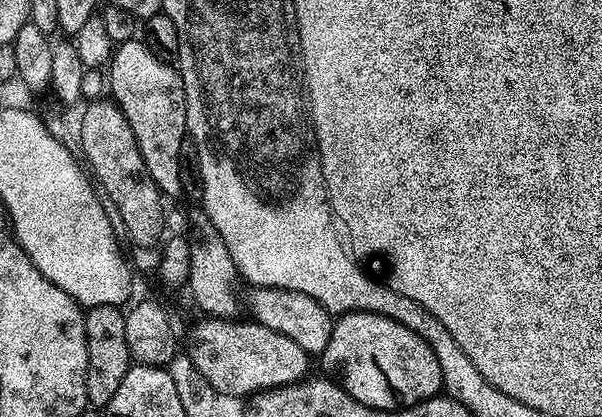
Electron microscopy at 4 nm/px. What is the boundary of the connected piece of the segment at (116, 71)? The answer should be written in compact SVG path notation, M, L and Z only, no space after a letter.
M145 41L119 42L108 63L108 90L113 101L117 102L118 107L124 112L128 124L132 124L132 132L136 136L140 156L144 156L148 176L152 176L152 180L167 199L179 197L182 194L180 144L188 137L188 131L186 128L184 80L178 75L177 65L159 58L157 54L150 50Z

